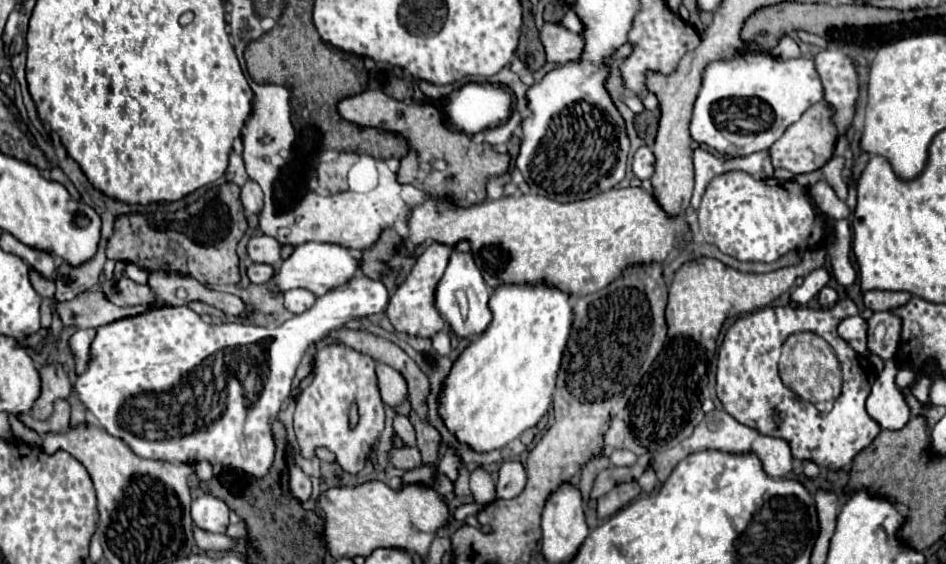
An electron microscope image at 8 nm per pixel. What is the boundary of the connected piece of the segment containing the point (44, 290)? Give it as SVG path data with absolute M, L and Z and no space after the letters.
M31 272L31 282L33 282L33 288L41 294L41 296L45 296L45 298L53 298L53 294L55 294L55 282L51 280L51 278L45 278L45 276L41 276L39 272Z

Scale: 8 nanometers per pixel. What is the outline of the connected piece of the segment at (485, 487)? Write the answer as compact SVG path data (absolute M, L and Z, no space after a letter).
M471 474L471 490L479 504L491 504L495 500L495 484L489 474Z

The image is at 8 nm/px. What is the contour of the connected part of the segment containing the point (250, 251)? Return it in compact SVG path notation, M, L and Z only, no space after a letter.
M253 236L247 244L247 256L253 262L263 262L263 264L277 264L279 258L279 242L269 236Z

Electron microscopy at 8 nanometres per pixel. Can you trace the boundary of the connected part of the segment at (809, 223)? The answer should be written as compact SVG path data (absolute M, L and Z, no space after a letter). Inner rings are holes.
M727 172L721 176L715 176L703 194L701 200L701 212L699 212L699 226L705 242L715 244L723 254L729 254L741 262L775 262L783 254L791 250L805 250L807 244L823 244L827 248L827 254L833 258L839 266L849 266L849 250L851 250L851 226L849 220L825 220L823 214L819 214L809 198L807 188L797 184L799 190L791 192L777 180L755 180L753 176L745 172ZM827 230L833 230L833 240L825 240Z

